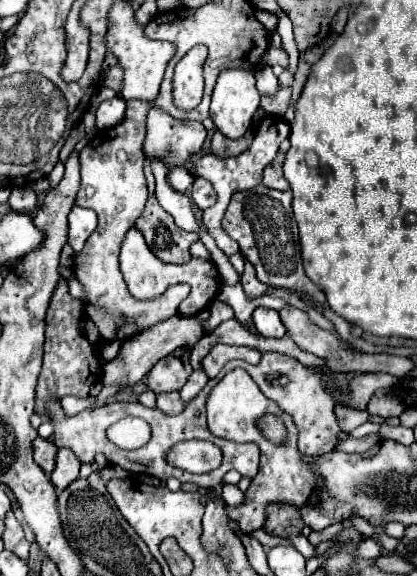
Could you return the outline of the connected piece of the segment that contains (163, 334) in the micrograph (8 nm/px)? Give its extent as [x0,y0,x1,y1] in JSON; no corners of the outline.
[102,310,208,386]

